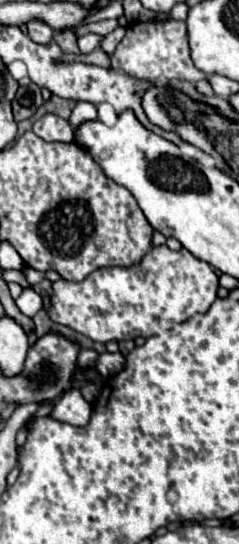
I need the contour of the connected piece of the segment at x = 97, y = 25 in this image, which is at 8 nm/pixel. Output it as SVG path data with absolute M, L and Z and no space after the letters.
M100 20L100 22L90 22L90 24L80 24L80 26L74 30L74 34L80 38L80 36L82 36L82 30L84 30L84 32L96 32L96 34L100 34L100 36L106 36L106 34L110 34L116 26L118 26L118 20Z

